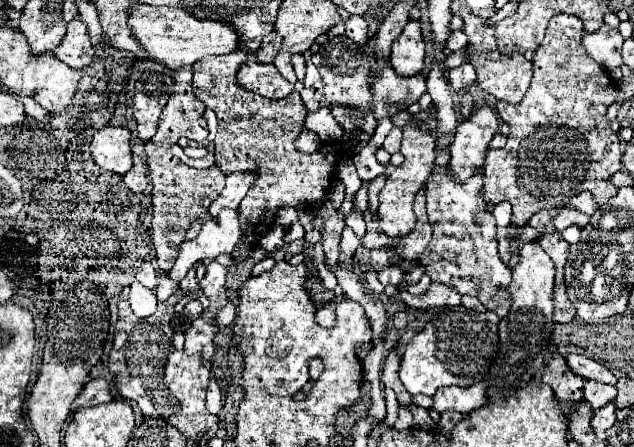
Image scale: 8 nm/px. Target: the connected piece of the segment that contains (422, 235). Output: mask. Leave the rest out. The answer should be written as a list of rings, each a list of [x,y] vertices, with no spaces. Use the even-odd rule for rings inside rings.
[[[421,188],[415,196],[415,204],[413,204],[415,216],[417,216],[417,226],[413,232],[409,232],[405,238],[401,238],[401,242],[395,246],[397,254],[407,258],[407,260],[415,260],[423,254],[425,246],[429,244],[431,238],[431,230],[429,230],[429,218],[425,214],[425,188]]]

